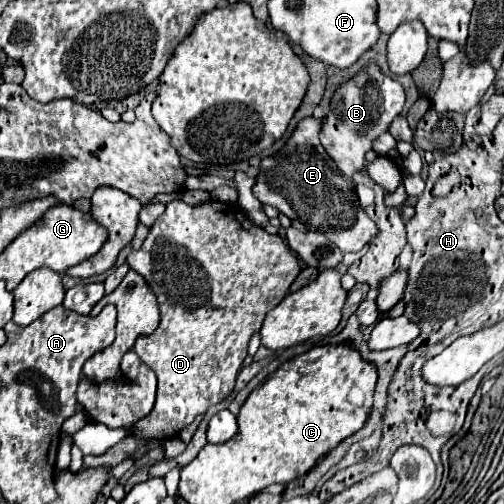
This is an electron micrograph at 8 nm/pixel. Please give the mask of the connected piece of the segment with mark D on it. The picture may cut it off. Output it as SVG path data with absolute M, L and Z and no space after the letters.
M179 199L171 201L165 209L165 213L153 223L145 243L137 249L137 251L131 251L131 255L127 257L127 263L131 265L131 269L135 269L139 275L143 275L149 283L149 287L155 291L157 295L157 301L159 301L159 311L161 311L161 323L159 327L155 329L155 333L151 335L143 335L141 339L135 341L135 347L133 351L137 353L137 357L155 371L157 379L159 379L159 389L157 389L157 401L155 401L155 407L153 411L139 419L137 423L133 423L133 431L131 431L131 437L137 439L137 441L165 441L165 437L175 437L179 435L187 425L193 423L193 419L197 415L205 415L205 411L223 401L227 395L231 395L233 387L235 387L235 379L241 371L241 365L243 365L243 359L247 357L247 345L249 345L249 339L255 331L261 329L261 323L265 319L265 315L277 307L277 303L287 295L289 291L289 285L295 281L295 277L299 275L301 271L301 265L299 265L299 259L291 253L291 249L287 247L287 243L279 237L279 235L269 235L263 227L255 225L251 219L247 219L247 215L243 213L243 209L237 205L237 203L219 203L219 201L205 201L201 205L187 205Z

